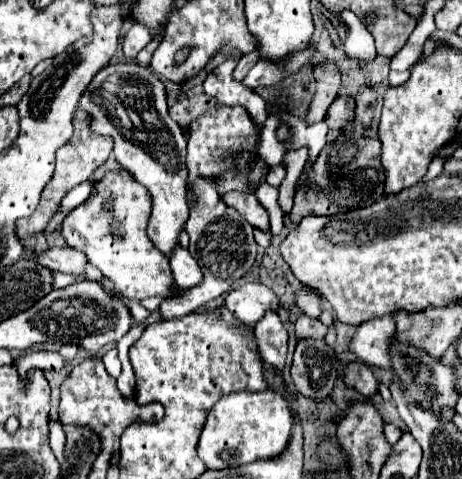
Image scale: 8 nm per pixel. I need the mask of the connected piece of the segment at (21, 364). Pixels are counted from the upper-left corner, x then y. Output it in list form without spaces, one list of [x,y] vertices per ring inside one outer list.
[[[34,350],[28,352],[26,356],[20,356],[16,360],[18,372],[28,372],[30,368],[40,368],[40,370],[56,370],[60,372],[64,368],[66,360],[58,352],[44,352],[44,350]]]

